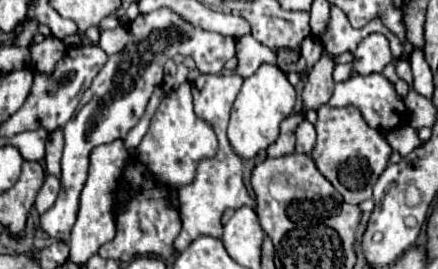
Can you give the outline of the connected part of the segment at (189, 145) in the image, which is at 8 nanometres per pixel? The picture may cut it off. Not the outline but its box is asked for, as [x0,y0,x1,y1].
[134,82,216,188]

